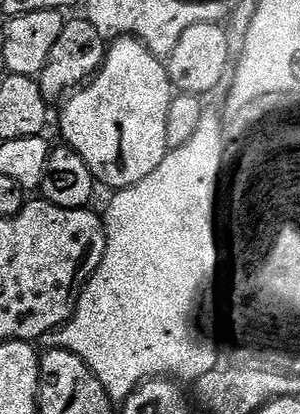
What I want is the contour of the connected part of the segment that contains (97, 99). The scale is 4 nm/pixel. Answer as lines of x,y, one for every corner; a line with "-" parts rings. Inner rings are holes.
133,37
112,41
95,77
80,85
74,92
68,93
62,103
63,111
59,114
62,141
75,150
81,160
85,160
89,172
102,185
104,182
111,186
112,191
124,190
145,180
145,176
149,176
149,172
153,172
169,153
165,120
169,116
172,97
171,78
161,59
151,54
149,48

